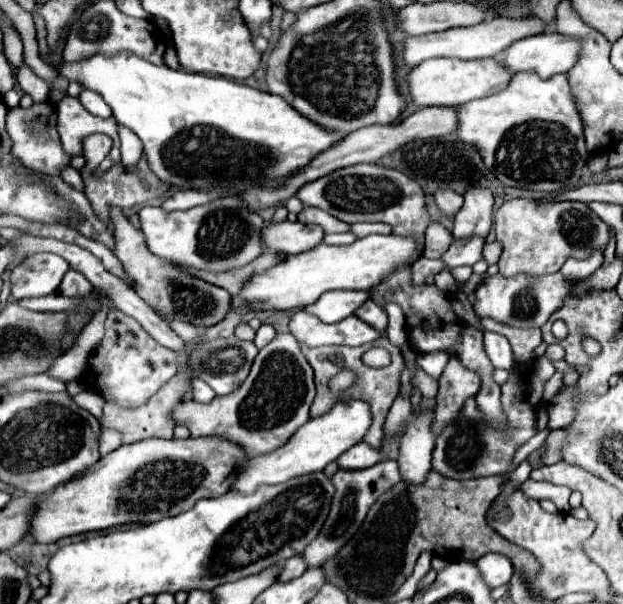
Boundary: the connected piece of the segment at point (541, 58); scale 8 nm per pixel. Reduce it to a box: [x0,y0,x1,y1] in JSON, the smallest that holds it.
[499,33,581,79]

